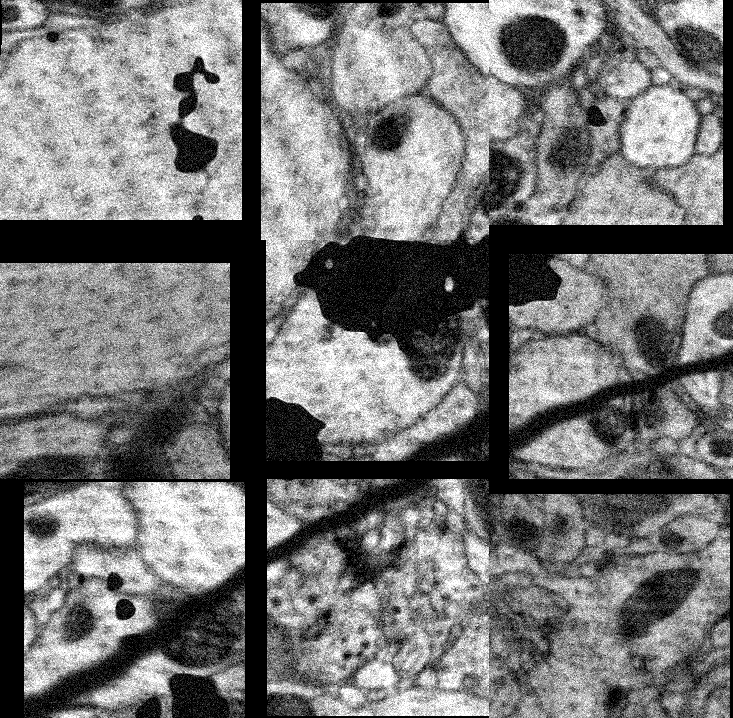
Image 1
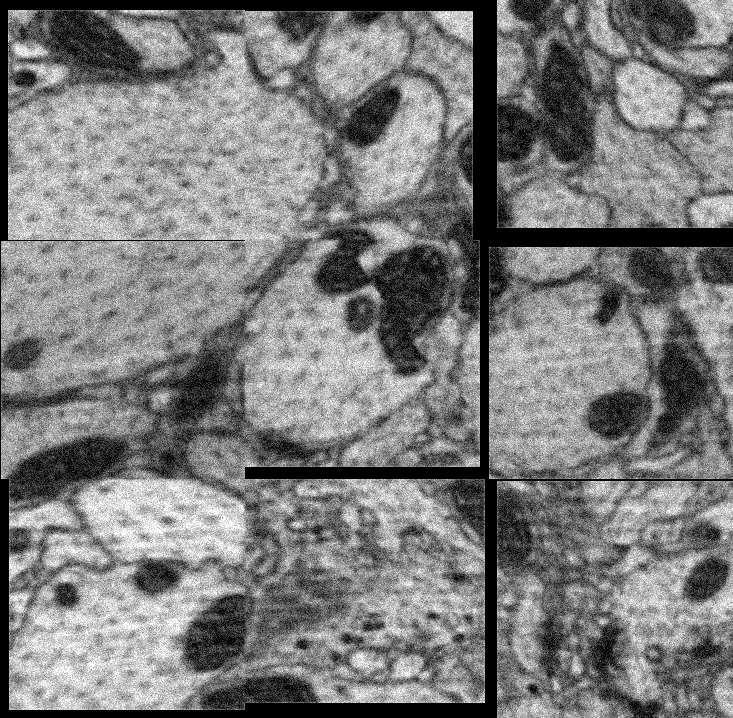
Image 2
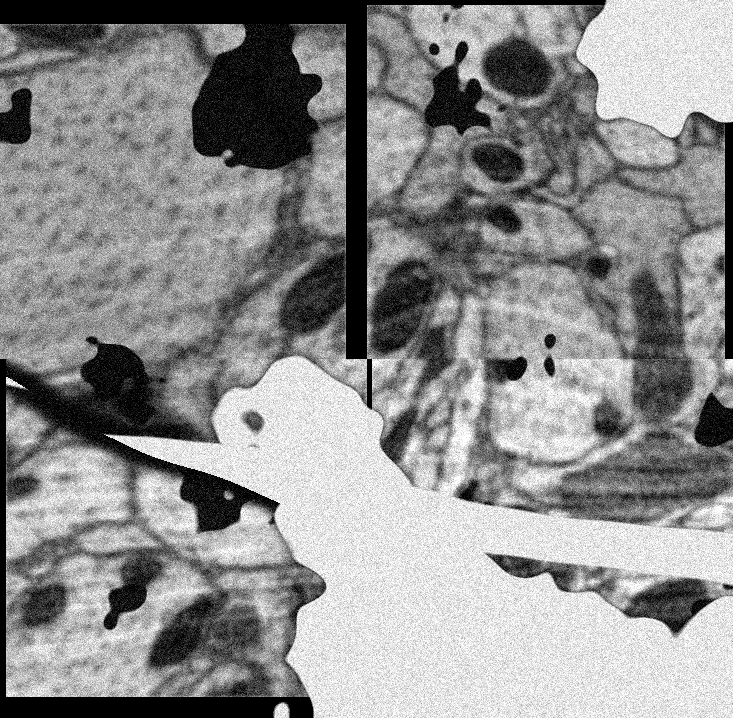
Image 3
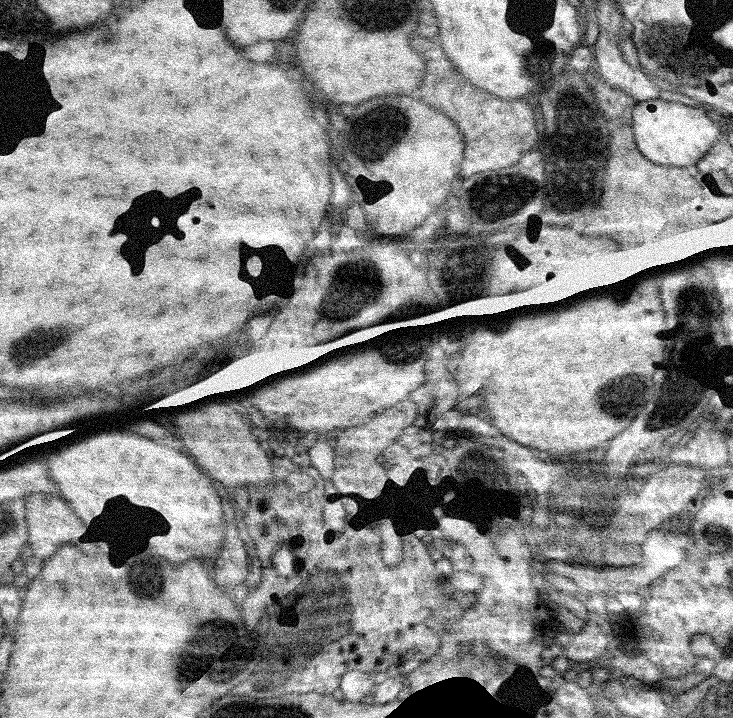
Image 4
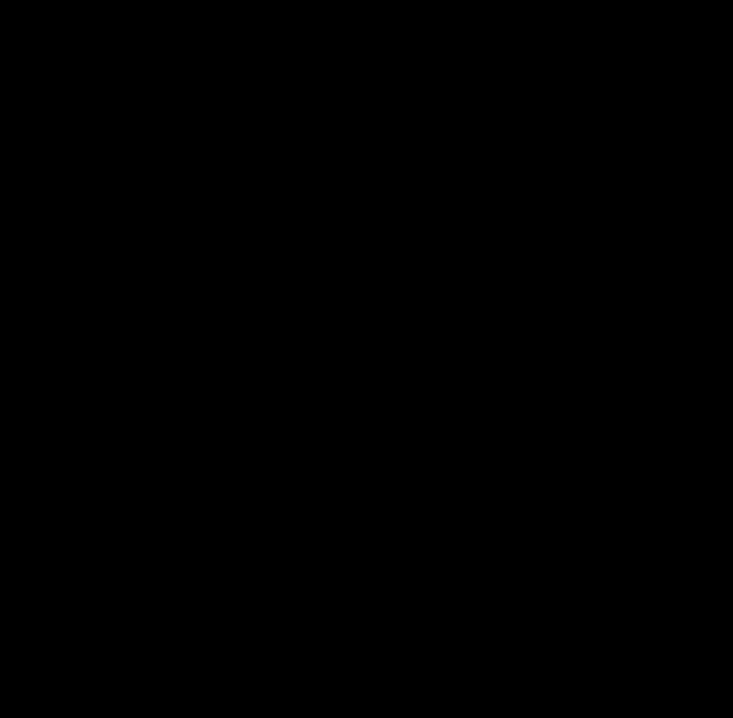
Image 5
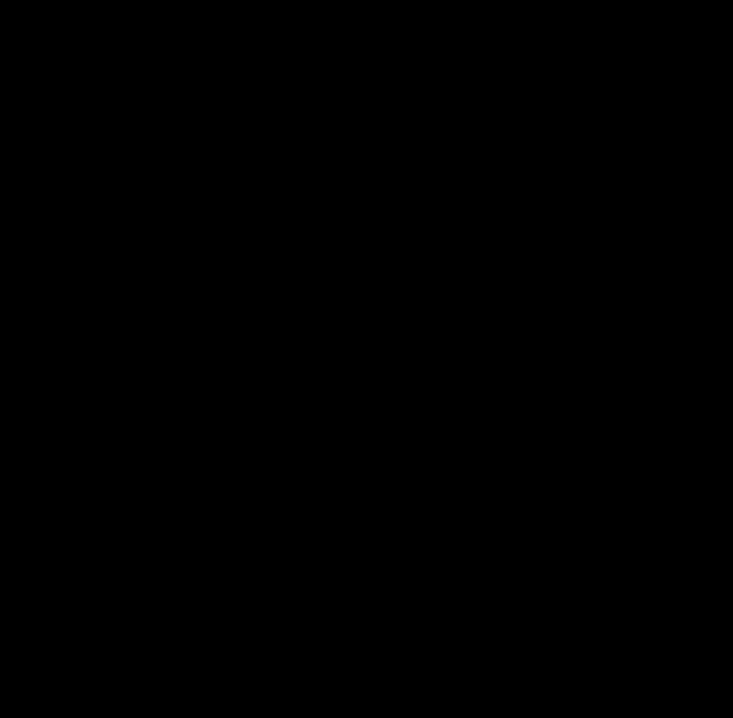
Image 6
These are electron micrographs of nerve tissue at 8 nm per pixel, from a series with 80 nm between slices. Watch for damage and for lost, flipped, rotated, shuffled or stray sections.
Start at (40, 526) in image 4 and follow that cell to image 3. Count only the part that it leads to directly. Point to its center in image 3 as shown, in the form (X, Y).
(107, 539)

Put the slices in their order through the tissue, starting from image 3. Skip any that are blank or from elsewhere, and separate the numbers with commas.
3, 1, 2, 4

